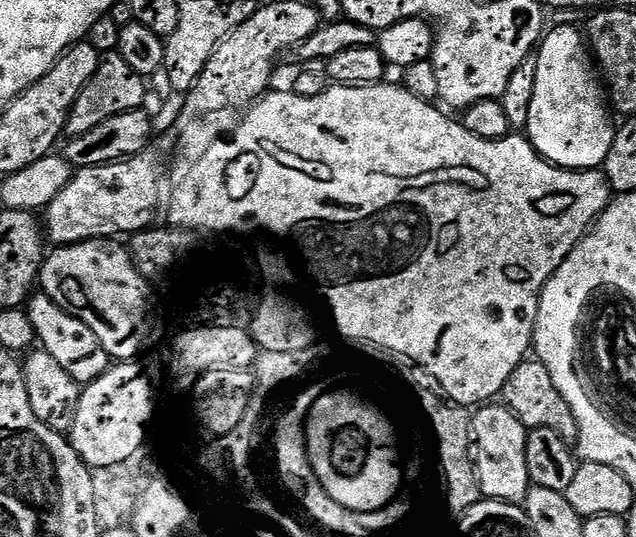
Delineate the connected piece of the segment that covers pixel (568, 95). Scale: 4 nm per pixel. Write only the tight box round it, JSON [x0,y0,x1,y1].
[526,26,618,170]

